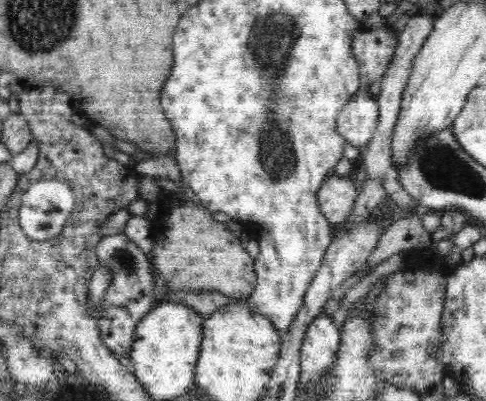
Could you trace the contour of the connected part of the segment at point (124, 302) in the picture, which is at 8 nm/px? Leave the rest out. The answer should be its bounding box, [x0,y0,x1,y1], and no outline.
[95,231,158,361]

